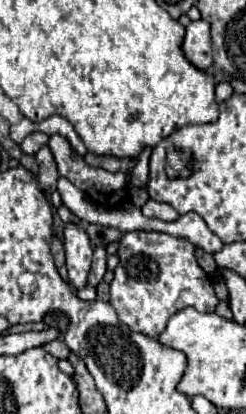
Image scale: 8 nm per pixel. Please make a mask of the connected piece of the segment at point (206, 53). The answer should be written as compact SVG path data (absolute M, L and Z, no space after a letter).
M203 19L199 21L191 21L187 25L187 33L183 39L183 53L185 57L199 69L209 69L211 65L211 25Z

